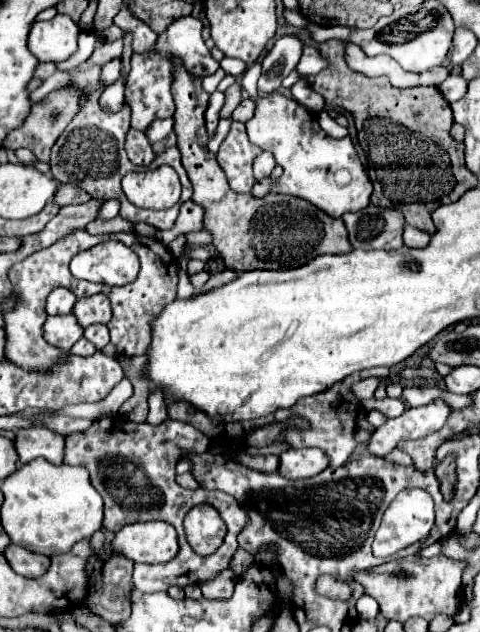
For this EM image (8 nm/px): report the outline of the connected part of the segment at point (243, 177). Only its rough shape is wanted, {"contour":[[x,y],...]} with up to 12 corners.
{"contour":[[233,121],[217,161],[235,193],[255,185],[253,159],[261,153]]}

